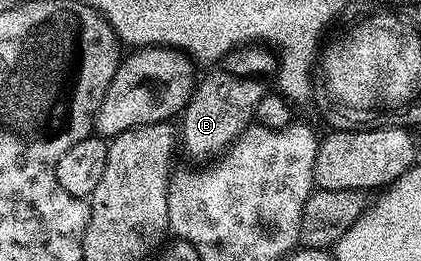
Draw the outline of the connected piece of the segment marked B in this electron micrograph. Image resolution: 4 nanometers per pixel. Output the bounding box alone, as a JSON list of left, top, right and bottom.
[180,45,274,159]

